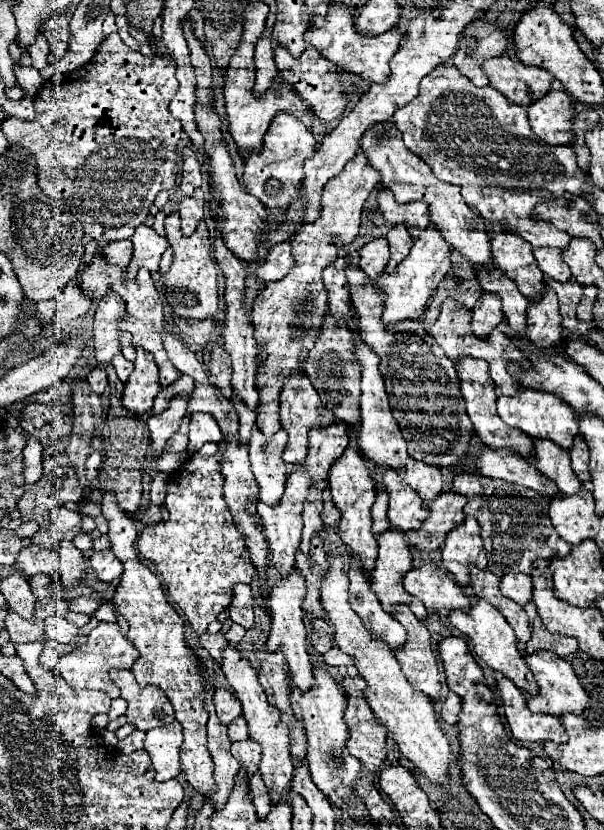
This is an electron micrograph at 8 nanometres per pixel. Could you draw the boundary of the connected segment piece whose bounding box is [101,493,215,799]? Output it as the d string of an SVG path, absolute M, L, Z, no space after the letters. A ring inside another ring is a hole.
M113 493L103 495L103 517L107 519L109 527L109 541L115 557L123 563L123 577L117 585L117 591L113 595L115 609L127 619L127 639L135 645L139 651L139 659L133 665L135 679L141 687L155 685L159 687L165 697L171 701L175 709L175 719L183 727L183 747L181 747L181 771L187 779L187 783L207 799L213 795L215 779L213 779L213 761L207 749L207 711L203 709L203 695L205 687L201 681L201 675L197 675L195 665L195 653L187 647L183 637L183 619L175 613L173 605L167 603L167 597L163 593L163 587L153 571L149 571L137 555L137 531L135 521L117 505Z

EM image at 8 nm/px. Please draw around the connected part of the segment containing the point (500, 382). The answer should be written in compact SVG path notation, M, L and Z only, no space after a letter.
M445 299L443 307L441 307L441 315L439 319L431 325L429 333L433 335L433 339L441 345L441 349L445 351L445 355L453 361L457 361L459 357L473 357L473 359L485 359L489 363L489 373L495 381L497 387L503 387L503 395L513 395L517 389L521 389L521 383L517 383L517 379L513 379L507 371L507 365L509 365L509 359L513 359L513 363L521 363L521 357L523 351L519 351L515 345L513 345L510 337L501 333L499 329L493 329L491 331L491 337L489 339L479 339L473 335L471 331L471 311L467 311L465 307L461 307L455 299Z

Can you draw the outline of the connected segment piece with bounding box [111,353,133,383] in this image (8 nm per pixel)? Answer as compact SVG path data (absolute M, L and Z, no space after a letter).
M119 353L111 363L113 363L115 371L117 371L119 381L121 381L121 383L125 383L125 381L127 381L127 377L129 377L129 373L133 371L133 363L131 363L131 361L127 361L121 353Z

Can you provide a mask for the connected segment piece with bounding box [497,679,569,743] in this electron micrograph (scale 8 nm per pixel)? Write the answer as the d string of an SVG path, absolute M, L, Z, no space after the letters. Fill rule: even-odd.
M501 679L497 683L497 693L503 699L505 717L517 741L541 741L541 743L543 741L553 741L553 743L569 741L561 721L553 715L531 713L525 703L525 693L517 689L509 679Z

